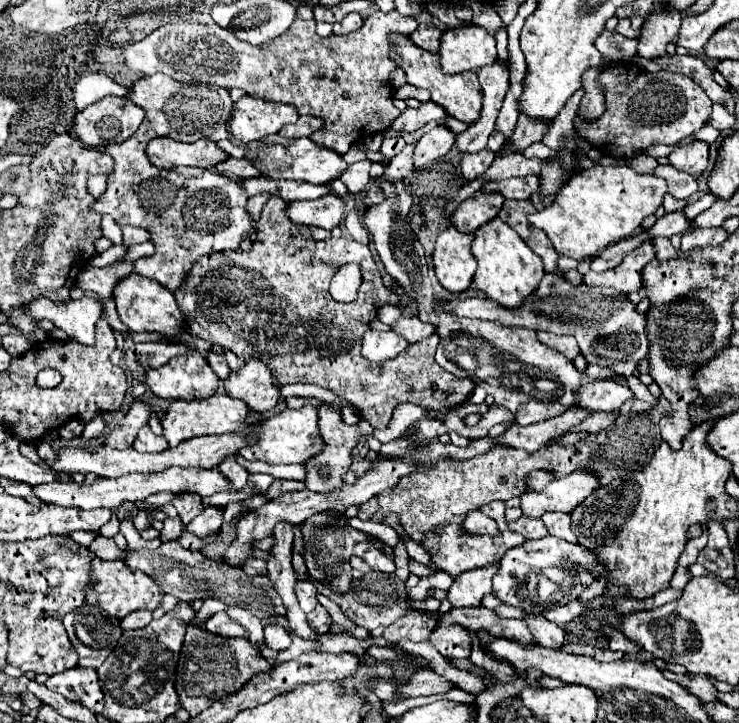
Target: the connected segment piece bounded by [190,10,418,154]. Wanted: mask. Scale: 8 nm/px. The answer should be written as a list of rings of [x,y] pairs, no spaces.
[[[380,10],[372,12],[366,20],[364,26],[352,34],[346,36],[326,36],[320,38],[316,33],[316,21],[302,20],[296,18],[291,26],[278,38],[264,42],[260,46],[252,46],[248,42],[238,40],[232,32],[220,28],[214,20],[212,14],[208,12],[194,12],[190,16],[192,20],[192,70],[196,72],[204,72],[204,74],[212,74],[212,82],[214,86],[222,86],[226,90],[230,88],[242,88],[246,94],[256,96],[256,98],[264,98],[264,100],[276,100],[276,102],[288,102],[294,104],[298,114],[312,114],[324,120],[324,126],[314,132],[310,136],[312,142],[316,142],[318,146],[336,150],[338,154],[346,154],[348,148],[352,146],[352,142],[358,138],[366,138],[370,134],[376,132],[384,132],[394,118],[400,114],[400,110],[392,104],[392,86],[390,86],[390,72],[396,68],[394,60],[390,58],[390,34],[412,34],[418,26],[416,18],[412,16],[402,16],[396,10],[392,10],[390,14],[384,14]]]

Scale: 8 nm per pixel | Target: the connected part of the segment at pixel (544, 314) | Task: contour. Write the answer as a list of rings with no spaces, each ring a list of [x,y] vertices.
[[[544,274],[538,290],[526,298],[524,306],[518,310],[502,310],[502,306],[494,306],[494,302],[486,302],[486,298],[464,298],[454,302],[440,300],[438,306],[458,316],[494,320],[504,326],[524,326],[560,336],[574,336],[580,346],[580,354],[588,364],[608,366],[620,376],[630,376],[636,364],[648,354],[646,316],[636,312],[636,306],[628,300],[626,292],[618,292],[608,286],[574,286],[554,274]]]

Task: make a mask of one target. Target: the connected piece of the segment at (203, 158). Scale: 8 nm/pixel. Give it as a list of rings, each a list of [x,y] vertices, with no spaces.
[[[154,138],[146,146],[146,154],[156,168],[178,168],[178,166],[196,166],[212,168],[224,160],[228,154],[218,148],[212,140],[198,140],[192,144],[174,142],[172,138]]]

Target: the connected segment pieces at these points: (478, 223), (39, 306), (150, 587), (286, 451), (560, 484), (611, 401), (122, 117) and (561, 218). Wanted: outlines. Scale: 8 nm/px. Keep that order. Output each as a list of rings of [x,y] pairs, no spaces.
[[[476,192],[456,208],[456,212],[452,214],[452,226],[460,232],[476,232],[498,216],[502,202],[502,194]]]
[[[38,298],[26,308],[40,320],[52,320],[60,330],[68,334],[68,338],[94,346],[96,342],[96,322],[100,318],[100,304],[96,298],[80,298],[70,300],[66,304],[54,304],[48,298]]]
[[[94,558],[92,560],[92,574],[90,574],[90,586],[86,590],[86,602],[92,606],[100,606],[102,610],[106,610],[110,616],[116,618],[124,618],[130,612],[136,610],[156,610],[162,604],[162,588],[144,572],[132,572],[128,570],[120,560],[100,560]]]
[[[304,404],[296,410],[286,408],[280,414],[260,420],[258,424],[254,424],[254,436],[256,442],[252,446],[238,450],[238,454],[246,460],[264,460],[270,464],[302,464],[318,454],[318,450],[322,450],[322,438],[318,436],[316,426],[316,410],[310,404]]]
[[[570,474],[566,478],[550,482],[544,490],[528,490],[520,494],[520,508],[524,516],[540,518],[546,512],[566,512],[570,514],[588,494],[598,488],[598,478],[594,474]]]
[[[588,382],[576,390],[574,406],[586,412],[610,412],[632,396],[630,388],[618,382]]]
[[[106,96],[74,116],[74,130],[86,146],[120,144],[128,140],[144,120],[144,110],[126,96]]]
[[[592,166],[570,178],[556,194],[554,202],[542,212],[534,212],[530,222],[534,228],[546,232],[560,256],[566,254],[574,260],[594,258],[594,254],[608,244],[638,232],[640,222],[662,206],[666,192],[666,180],[660,176],[640,174],[628,166]]]

